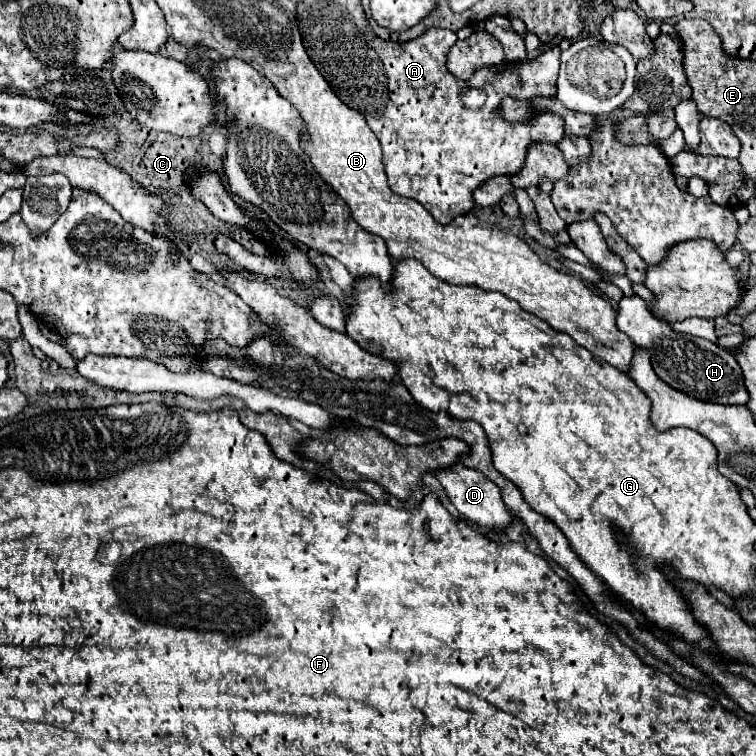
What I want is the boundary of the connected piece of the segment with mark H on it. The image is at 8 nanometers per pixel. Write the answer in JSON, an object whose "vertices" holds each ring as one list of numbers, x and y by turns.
{"vertices":[[638,295,622,297,618,303,618,329,622,329,636,347,648,349,652,367,656,375,670,387,696,397,700,401,720,403,720,405,748,405,748,391,744,387,742,369,734,355,720,349,716,343,692,335,674,333,670,325,658,319,644,299]]}

